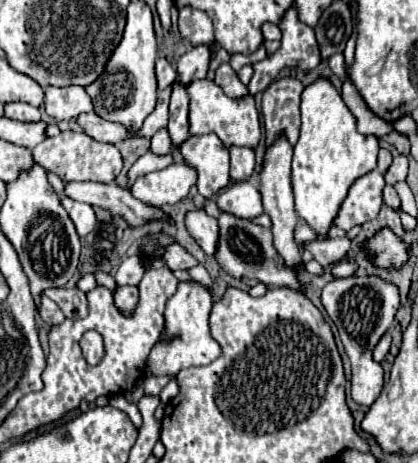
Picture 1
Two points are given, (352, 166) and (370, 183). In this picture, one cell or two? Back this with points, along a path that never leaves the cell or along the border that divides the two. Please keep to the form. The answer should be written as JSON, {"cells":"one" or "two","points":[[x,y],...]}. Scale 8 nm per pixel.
{"cells":"two","points":[[333,225],[333,220],[337,217],[337,212],[347,197],[353,182],[356,182],[357,178],[368,174],[377,166],[380,149]]}

